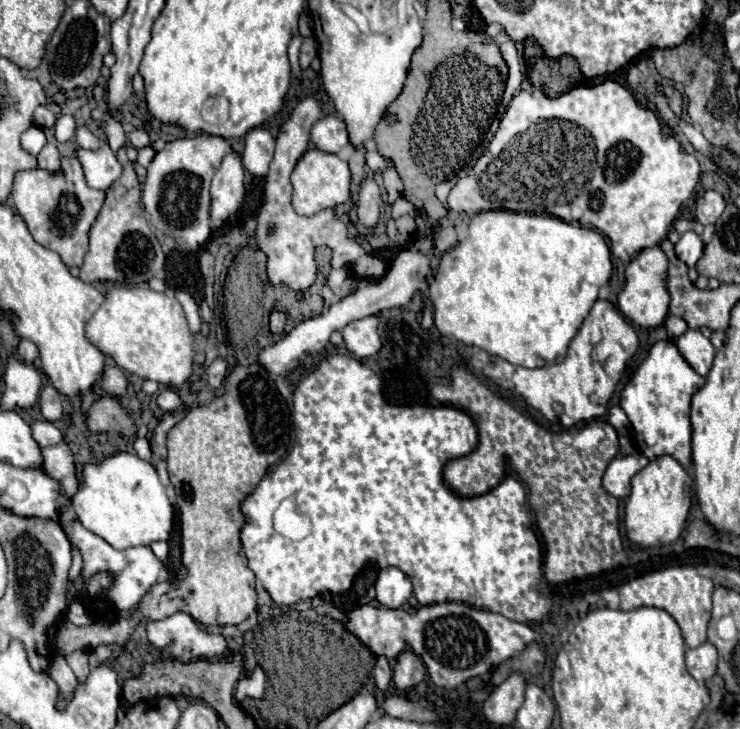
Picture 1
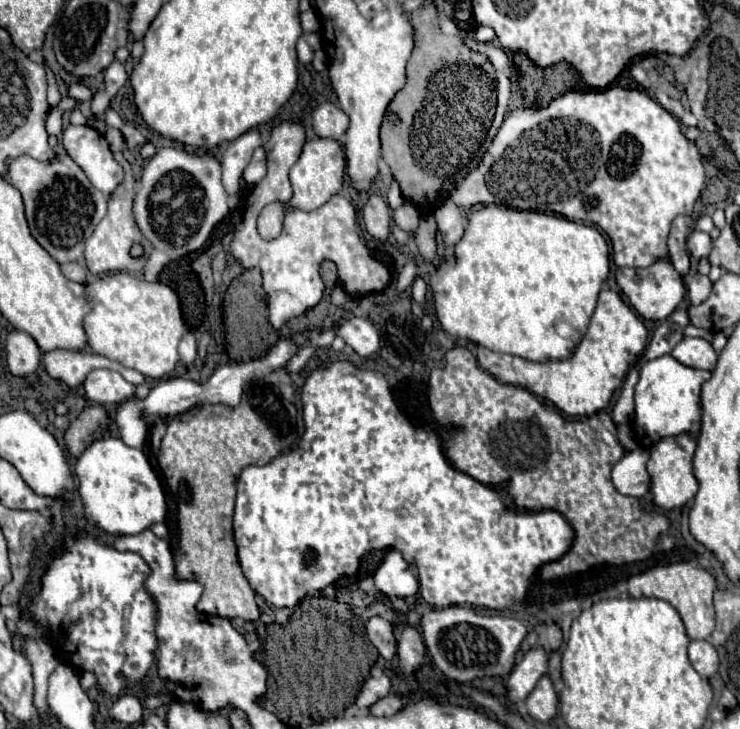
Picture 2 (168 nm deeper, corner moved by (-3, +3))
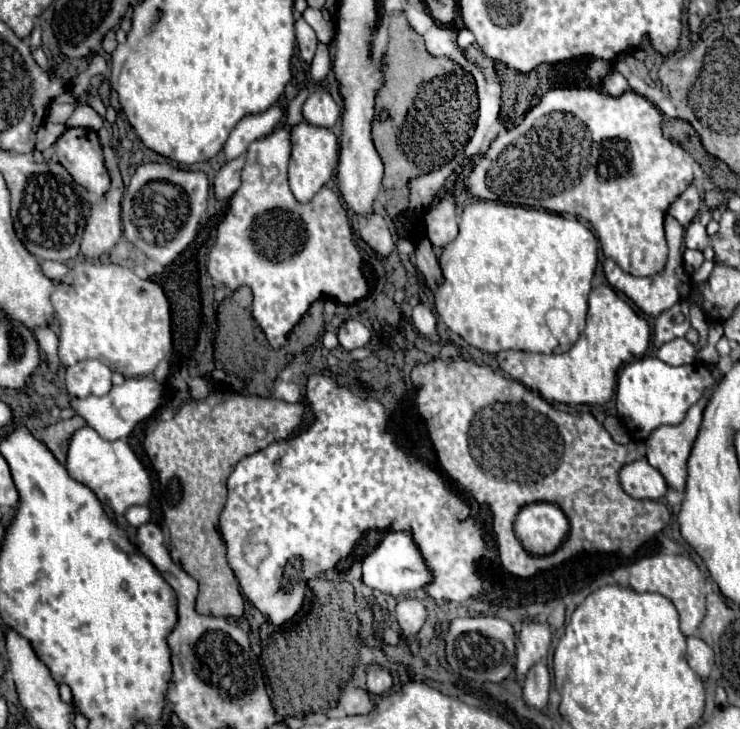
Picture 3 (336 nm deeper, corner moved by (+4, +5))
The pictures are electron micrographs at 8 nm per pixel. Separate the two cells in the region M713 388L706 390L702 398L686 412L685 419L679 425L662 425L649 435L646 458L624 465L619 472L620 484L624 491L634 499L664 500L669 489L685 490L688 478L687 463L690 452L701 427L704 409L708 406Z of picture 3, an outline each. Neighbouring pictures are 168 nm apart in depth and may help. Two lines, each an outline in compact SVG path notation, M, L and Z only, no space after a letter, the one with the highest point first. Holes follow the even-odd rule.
M713 388L705 391L702 398L686 412L685 419L682 423L679 425L662 425L661 427L657 427L652 431L645 442L645 445L647 445L645 459L648 460L648 463L650 463L652 467L662 473L670 490L678 490L679 492L685 490L688 478L688 459L701 427L704 409L708 406L712 392Z
M645 458L624 465L619 479L624 491L634 499L664 500L669 491L662 473Z

